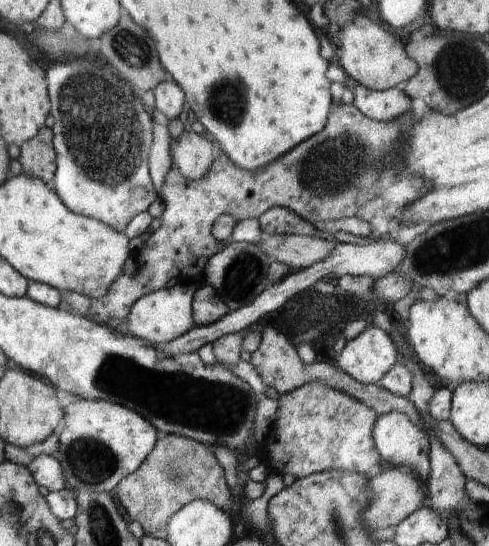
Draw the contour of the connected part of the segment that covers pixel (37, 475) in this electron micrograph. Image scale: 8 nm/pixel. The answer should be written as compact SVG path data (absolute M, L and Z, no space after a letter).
M40 454L32 460L28 468L37 485L46 488L49 492L60 492L67 488L66 479L62 474L62 467L56 455Z

